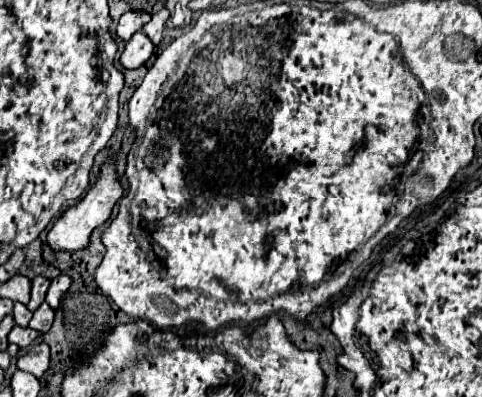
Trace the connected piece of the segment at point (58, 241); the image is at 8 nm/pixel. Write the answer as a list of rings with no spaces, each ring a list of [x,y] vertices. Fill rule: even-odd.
[[[112,161],[106,163],[102,169],[100,169],[100,179],[98,183],[80,199],[80,203],[76,203],[74,207],[70,207],[52,227],[52,231],[48,233],[48,245],[52,249],[60,249],[60,251],[76,251],[76,249],[82,249],[88,245],[88,239],[90,239],[90,233],[94,231],[94,227],[102,225],[108,217],[110,217],[110,211],[114,207],[114,203],[122,197],[122,187],[118,183],[118,175],[114,171],[114,165]]]

